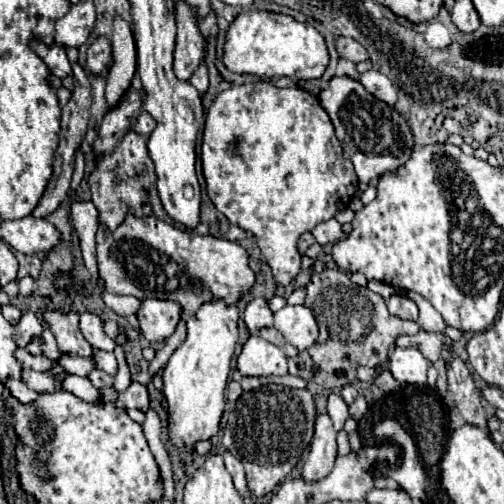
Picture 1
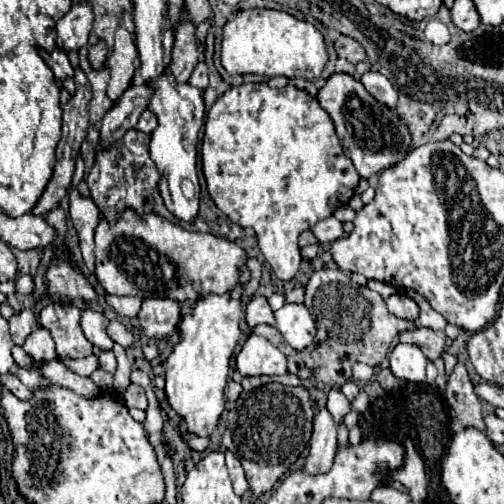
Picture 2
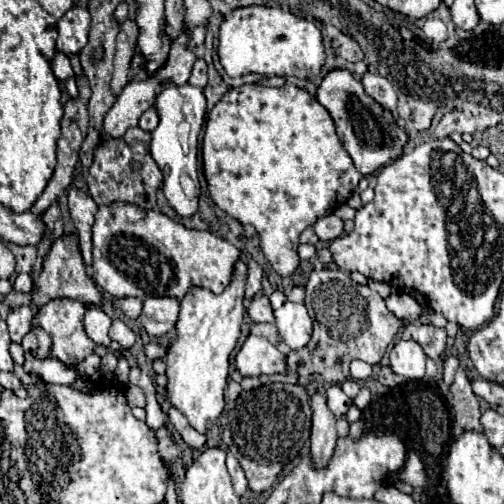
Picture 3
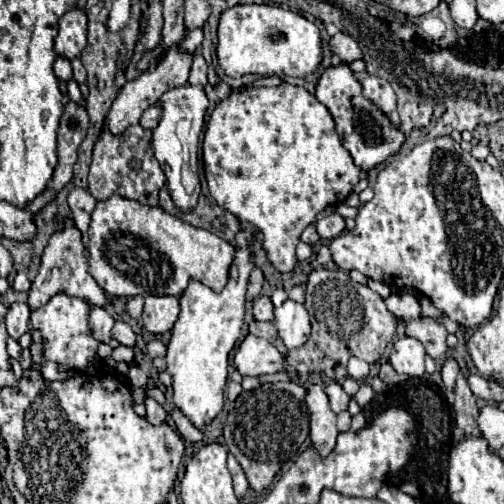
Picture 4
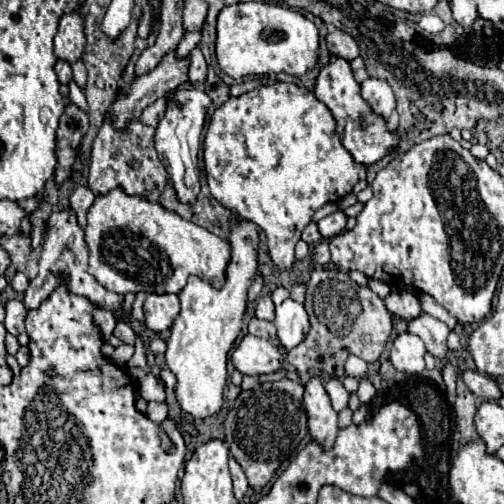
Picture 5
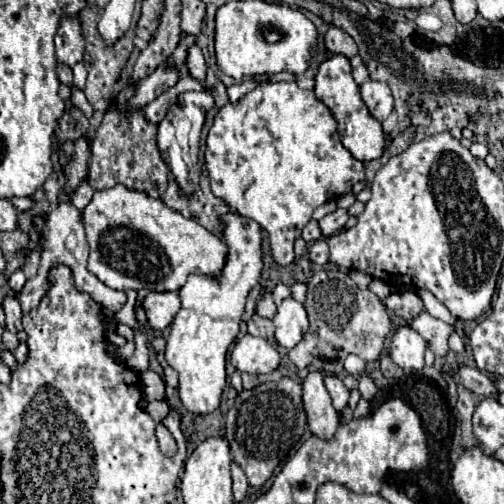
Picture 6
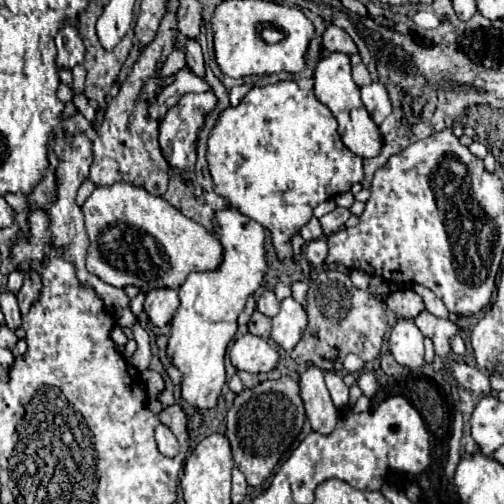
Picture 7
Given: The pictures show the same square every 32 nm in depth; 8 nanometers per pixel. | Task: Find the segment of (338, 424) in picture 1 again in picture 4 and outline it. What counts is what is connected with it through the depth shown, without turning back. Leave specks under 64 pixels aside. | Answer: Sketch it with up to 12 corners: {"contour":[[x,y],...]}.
{"contour":[[328,382],[328,394],[334,414],[348,410],[350,396],[338,382]]}

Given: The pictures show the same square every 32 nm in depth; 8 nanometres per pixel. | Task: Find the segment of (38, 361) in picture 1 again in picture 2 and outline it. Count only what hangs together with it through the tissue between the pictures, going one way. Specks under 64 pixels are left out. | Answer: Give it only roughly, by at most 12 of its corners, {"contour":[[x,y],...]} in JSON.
{"contour":[[20,346],[12,348],[12,356],[22,368],[36,368],[36,362]]}

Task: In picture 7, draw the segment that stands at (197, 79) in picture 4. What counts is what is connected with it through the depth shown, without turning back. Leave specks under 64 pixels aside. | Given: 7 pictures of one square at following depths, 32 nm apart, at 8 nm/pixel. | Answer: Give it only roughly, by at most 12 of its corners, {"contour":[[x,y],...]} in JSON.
{"contour":[[178,34],[176,46],[186,52],[186,66],[204,78],[204,58],[196,40]]}

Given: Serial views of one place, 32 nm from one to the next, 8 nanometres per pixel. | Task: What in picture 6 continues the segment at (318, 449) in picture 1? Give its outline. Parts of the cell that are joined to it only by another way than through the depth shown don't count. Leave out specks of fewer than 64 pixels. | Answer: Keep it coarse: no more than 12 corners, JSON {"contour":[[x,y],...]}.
{"contour":[[312,372],[302,382],[308,426],[320,440],[332,440],[338,412],[324,378]]}

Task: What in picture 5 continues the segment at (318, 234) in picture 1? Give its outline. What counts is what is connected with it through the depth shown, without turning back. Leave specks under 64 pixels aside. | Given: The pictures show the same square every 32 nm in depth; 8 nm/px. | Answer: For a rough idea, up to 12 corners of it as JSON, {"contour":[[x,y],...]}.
{"contour":[[340,210],[318,222],[322,238],[338,236],[346,228]]}

